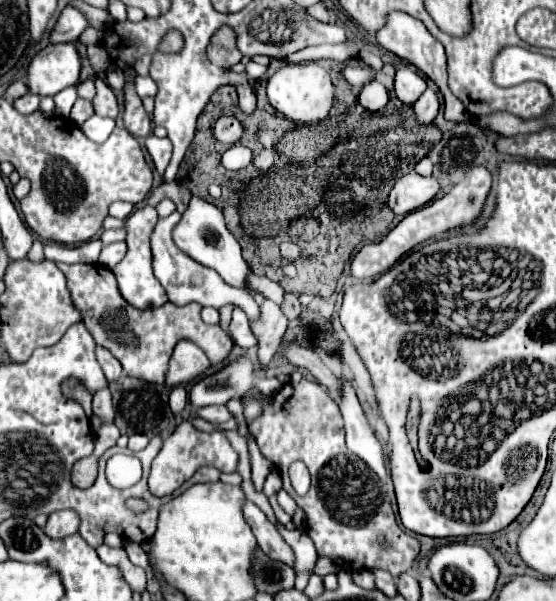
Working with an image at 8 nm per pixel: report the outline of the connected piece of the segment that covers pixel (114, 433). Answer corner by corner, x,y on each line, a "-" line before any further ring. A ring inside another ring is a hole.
114,423
103,424
94,432
94,452
92,456
97,460
107,449
116,444
118,436
120,436
120,431

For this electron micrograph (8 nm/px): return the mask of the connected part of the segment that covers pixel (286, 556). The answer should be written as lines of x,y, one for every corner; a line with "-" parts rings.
246,500
242,504
242,514
244,514
246,522
250,524
250,528
258,540
258,546
264,550
264,554
270,554
270,558
278,558
278,560
290,564
294,556
290,554
290,548
286,546
286,542
282,542
282,536
276,532
274,524
268,520
268,516
252,500

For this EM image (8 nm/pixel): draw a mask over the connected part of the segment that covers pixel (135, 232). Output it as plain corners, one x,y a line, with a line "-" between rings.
138,208
132,212
132,216
126,220
126,244
128,244
128,254
112,268
116,280
118,280
118,290
122,298
142,310
142,308
154,308
162,306
168,301
167,294
156,276
152,274
152,254
150,254
150,230
154,230
154,222
158,220
158,214
154,208

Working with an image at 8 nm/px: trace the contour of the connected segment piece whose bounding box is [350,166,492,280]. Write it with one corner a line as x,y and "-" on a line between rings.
469,168
466,172
462,184
458,184
458,190
450,190
448,194
444,194
442,198
436,198
434,202
406,214
406,218
402,222
398,222
398,226
394,230
390,230
390,234
376,244
366,244
352,260
350,264
350,274
358,280
374,280
378,278
378,274
384,274
386,270
390,270
408,250
412,250
416,244
432,238
438,232
446,232
450,228
462,226
466,222
472,222
480,210
482,204
490,192
490,184
492,184
492,176
486,168

